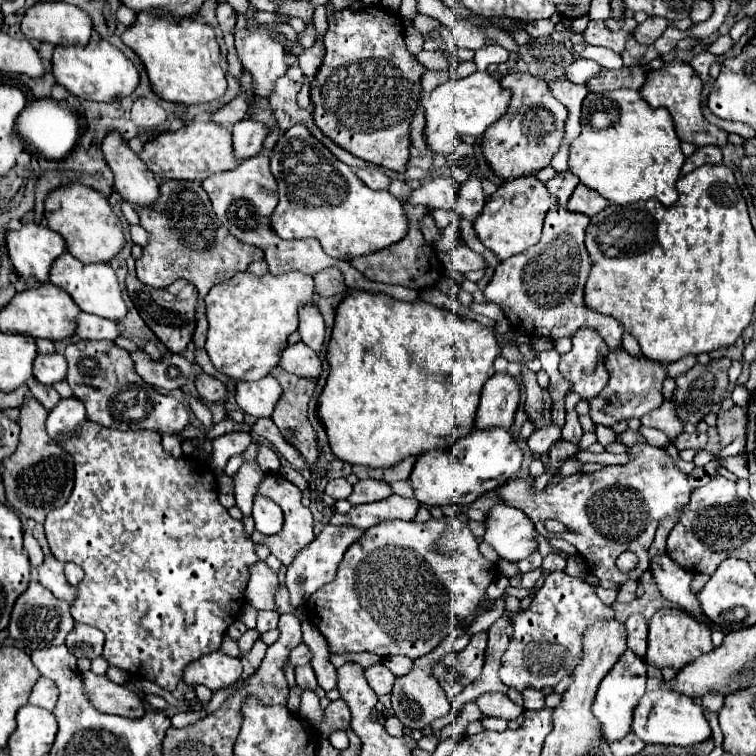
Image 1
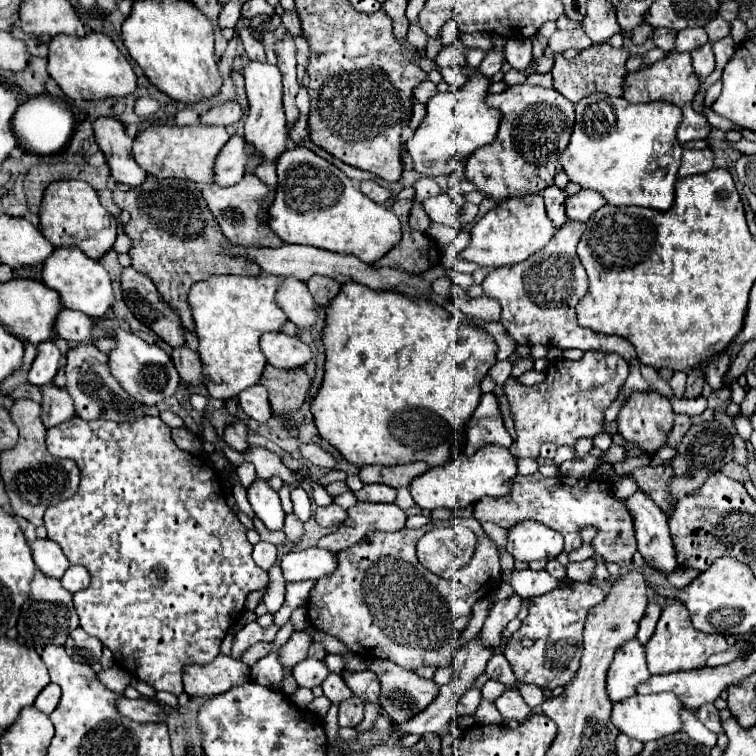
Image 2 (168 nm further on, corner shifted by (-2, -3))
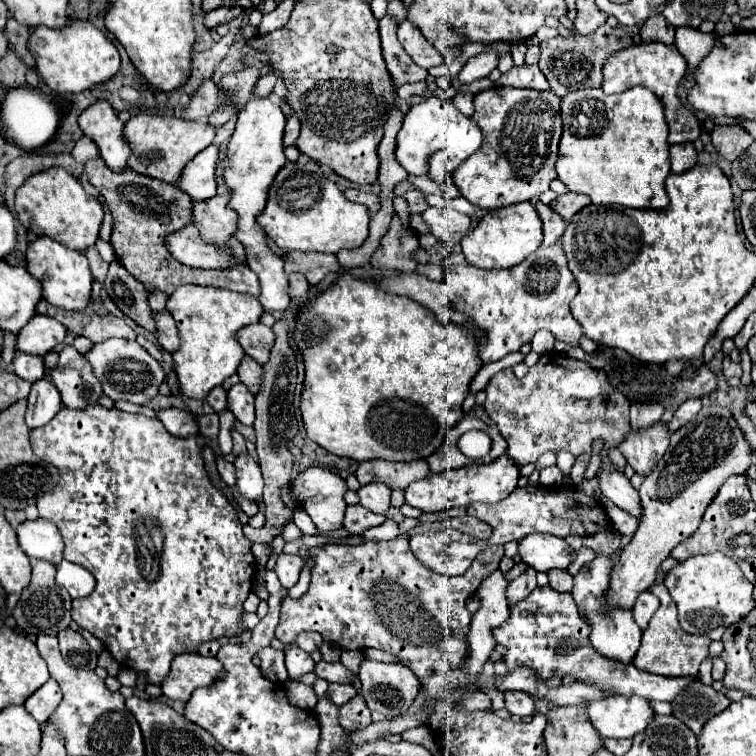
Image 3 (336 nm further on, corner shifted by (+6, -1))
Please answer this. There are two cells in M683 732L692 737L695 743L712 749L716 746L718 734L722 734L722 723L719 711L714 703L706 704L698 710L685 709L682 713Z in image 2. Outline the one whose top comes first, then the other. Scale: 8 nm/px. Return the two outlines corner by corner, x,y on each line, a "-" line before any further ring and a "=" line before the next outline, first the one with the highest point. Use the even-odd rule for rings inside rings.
714,703
706,704
698,708
698,710
694,711
694,715
698,721
703,723
703,725
708,728
708,730
711,730
714,735
724,732
719,711
716,709
=
685,709
682,713
683,732
692,737
695,743
703,744
706,748
712,749
716,746
717,735
708,730
703,723
699,722
694,715
694,711

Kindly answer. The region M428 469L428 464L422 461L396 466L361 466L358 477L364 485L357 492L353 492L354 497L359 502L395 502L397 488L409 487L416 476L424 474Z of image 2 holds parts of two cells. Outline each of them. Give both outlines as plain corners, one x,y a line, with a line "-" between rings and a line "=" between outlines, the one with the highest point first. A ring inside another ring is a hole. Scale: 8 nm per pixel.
422,461
396,466
367,465
359,467
358,477
364,484
380,483
397,489
409,487
416,476
424,474
428,469
428,464
=
380,483
364,484
360,490
353,494
359,502
392,503
395,502
397,489

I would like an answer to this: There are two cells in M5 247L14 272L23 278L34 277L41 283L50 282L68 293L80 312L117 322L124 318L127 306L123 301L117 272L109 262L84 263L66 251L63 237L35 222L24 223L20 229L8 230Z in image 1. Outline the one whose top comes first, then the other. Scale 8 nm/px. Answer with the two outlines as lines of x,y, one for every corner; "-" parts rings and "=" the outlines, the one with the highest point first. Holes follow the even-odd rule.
35,222
8,230
5,247
14,272
23,278
34,277
41,283
49,282
53,261
66,251
66,243
59,233
=
65,251
61,257
57,257
57,260
53,261
50,272
49,282
68,293
80,312
111,319
114,322
121,320
126,315
127,306
122,298
117,272
113,266
109,265
109,262
87,264

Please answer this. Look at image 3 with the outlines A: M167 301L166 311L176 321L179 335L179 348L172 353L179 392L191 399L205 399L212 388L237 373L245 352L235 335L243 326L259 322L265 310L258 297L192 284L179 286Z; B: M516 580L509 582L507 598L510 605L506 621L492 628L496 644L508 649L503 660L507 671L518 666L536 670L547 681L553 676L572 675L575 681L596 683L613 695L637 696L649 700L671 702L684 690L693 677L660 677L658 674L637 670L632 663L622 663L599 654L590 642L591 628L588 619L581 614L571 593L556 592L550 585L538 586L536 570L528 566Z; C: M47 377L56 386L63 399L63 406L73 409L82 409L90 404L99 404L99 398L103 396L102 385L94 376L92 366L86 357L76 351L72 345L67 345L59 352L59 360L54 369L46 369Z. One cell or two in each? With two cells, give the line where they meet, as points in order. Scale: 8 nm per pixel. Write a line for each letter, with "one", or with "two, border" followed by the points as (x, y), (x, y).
A: one
B: two, border (537, 585), (523, 598), (510, 605)
C: one

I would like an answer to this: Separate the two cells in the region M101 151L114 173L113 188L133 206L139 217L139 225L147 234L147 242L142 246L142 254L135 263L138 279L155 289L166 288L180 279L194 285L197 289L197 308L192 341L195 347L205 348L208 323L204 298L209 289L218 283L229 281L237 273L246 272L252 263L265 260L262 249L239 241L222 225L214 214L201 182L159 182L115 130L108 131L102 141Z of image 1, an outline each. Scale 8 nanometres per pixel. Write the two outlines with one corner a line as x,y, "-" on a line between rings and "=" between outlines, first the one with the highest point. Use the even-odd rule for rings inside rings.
115,130
108,131
101,151
114,178
113,188
133,207
149,206
158,200
159,179
148,169
=
170,180
160,182
160,195
158,200
149,206
133,207
139,217
139,225
143,227
147,234
147,242
142,246
142,254
136,259
136,269
138,279
154,287
155,289
166,288
177,280
184,279
194,285
197,289
196,328
192,337
195,347
205,348
205,339
208,332
206,308
204,298
211,287
224,281
229,281
234,275
246,272
249,265
260,260
265,260
262,249
243,243
233,237
233,235
219,221
206,191
202,189
201,182

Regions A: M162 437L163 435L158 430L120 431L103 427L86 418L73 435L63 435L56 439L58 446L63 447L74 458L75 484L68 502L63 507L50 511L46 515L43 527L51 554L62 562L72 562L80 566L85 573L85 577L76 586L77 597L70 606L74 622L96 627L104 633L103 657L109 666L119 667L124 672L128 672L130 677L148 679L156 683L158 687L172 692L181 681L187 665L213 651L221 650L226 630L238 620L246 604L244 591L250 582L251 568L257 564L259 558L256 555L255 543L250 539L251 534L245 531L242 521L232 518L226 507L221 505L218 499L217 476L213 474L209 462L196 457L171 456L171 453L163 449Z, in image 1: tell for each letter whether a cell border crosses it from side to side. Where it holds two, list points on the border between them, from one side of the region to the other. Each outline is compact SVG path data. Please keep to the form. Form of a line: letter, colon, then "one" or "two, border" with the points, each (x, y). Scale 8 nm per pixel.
A: one

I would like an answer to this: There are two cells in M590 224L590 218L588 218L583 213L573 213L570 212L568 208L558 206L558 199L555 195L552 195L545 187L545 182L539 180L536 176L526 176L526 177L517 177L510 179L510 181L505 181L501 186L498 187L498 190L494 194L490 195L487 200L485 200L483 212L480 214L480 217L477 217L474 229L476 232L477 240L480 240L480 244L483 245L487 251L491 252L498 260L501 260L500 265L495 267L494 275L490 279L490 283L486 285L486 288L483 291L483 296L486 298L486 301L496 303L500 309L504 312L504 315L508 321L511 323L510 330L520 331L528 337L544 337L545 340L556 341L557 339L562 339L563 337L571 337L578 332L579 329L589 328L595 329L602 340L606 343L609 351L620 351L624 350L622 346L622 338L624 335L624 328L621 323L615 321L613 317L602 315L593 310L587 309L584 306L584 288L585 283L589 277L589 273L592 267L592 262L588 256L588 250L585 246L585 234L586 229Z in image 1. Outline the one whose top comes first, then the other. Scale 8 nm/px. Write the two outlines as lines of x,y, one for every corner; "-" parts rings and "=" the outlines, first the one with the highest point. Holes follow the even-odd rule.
536,176
517,177
505,181
485,200
483,212
477,217
474,229
477,240
498,260
504,261
536,245
542,237
543,224
550,209
558,206
558,199
=
554,206
545,217
542,237
536,245
501,261
495,267
483,296
496,303
511,323
510,330
520,331
528,337
544,337
556,341
571,337
579,329
595,329
609,351
624,350
624,328
613,317
602,315
584,306
584,288
592,262
585,246
586,229
590,218
568,208

